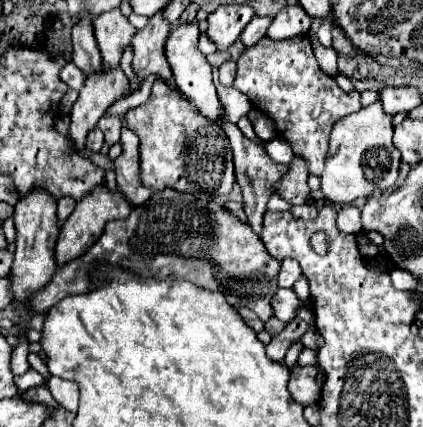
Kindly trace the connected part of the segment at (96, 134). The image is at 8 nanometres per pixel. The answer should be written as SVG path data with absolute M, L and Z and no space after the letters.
M94 128L92 132L88 132L88 138L86 138L86 150L90 152L100 152L104 144L104 134L100 128Z

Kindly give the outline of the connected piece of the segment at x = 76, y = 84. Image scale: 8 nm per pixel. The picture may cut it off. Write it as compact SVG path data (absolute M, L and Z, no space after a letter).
M68 62L68 64L62 68L60 78L62 78L70 88L74 88L74 90L80 90L80 88L84 86L84 80L86 80L86 76L80 74L80 68L76 68L76 64L72 64L72 62Z

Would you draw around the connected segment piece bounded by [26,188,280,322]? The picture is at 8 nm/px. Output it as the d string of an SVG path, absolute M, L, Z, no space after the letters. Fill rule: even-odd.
M164 188L164 192L154 192L148 202L132 208L130 216L124 220L112 220L106 224L100 240L80 258L70 260L56 268L52 280L30 294L26 306L32 314L42 314L58 304L70 294L84 294L90 290L90 268L94 264L120 264L140 276L174 276L176 280L190 280L198 286L210 290L224 290L228 298L240 298L242 306L254 310L262 322L266 322L274 312L270 306L272 294L278 290L276 276L280 262L268 256L264 242L246 222L240 222L232 212L212 198L194 196L190 192L176 192L174 188ZM202 244L210 244L212 250L206 256L198 256Z

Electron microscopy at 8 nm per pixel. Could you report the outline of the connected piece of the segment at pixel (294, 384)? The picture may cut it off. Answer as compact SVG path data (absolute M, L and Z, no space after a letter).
M294 366L290 372L292 374L290 374L288 390L292 398L304 408L316 404L320 398L320 386L316 382L318 376L316 366Z

